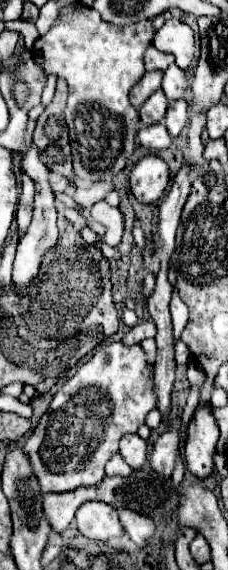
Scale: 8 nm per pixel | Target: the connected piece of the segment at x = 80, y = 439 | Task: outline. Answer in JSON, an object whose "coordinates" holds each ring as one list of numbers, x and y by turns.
{"coordinates":[[112,342,98,348,92,358,84,362,78,372,58,388,48,412,40,418,38,426,22,448,30,460,32,472,40,482,42,492,68,492,82,486,98,486,106,478,104,466,118,452,118,440,128,432,136,432,138,426,144,424,146,414,156,408,150,372,152,368,146,364,140,346]]}

